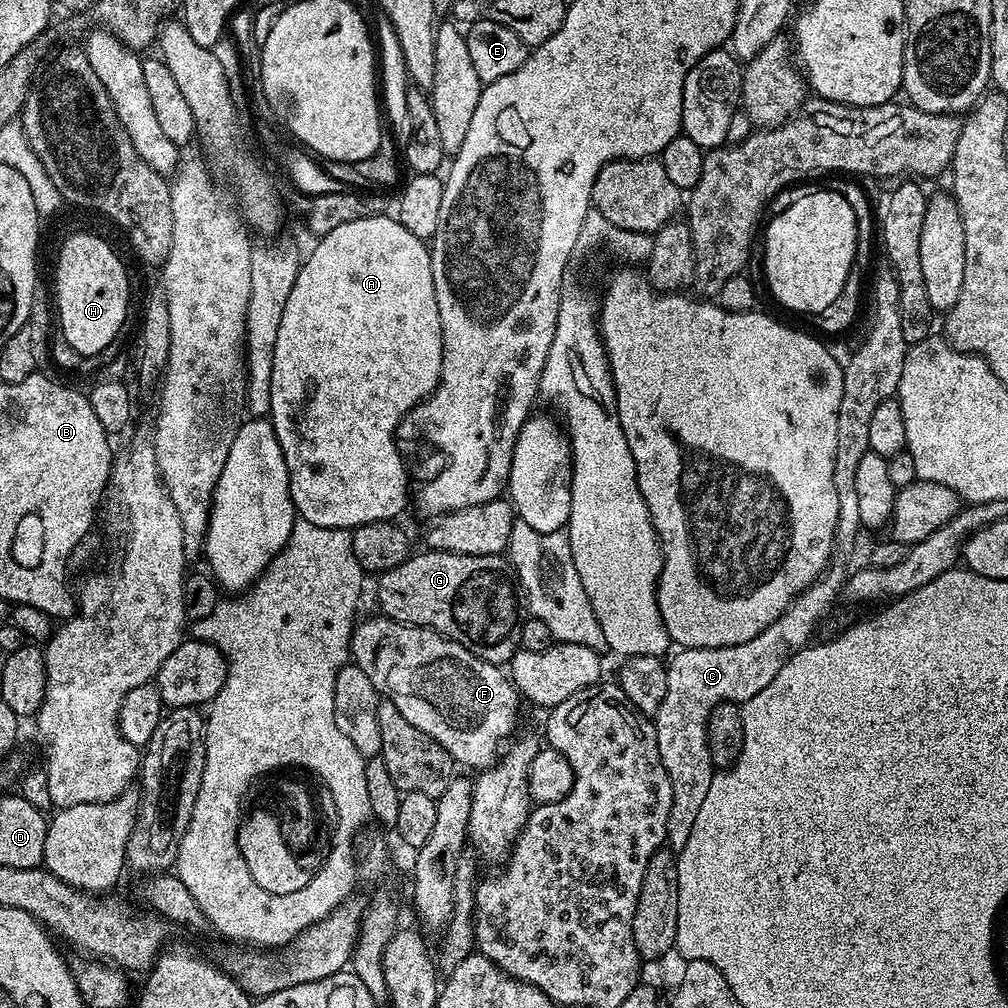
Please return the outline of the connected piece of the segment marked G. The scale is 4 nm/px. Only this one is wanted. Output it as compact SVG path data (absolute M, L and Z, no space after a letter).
M423 551L417 556L409 555L394 570L379 573L380 581L376 584L379 611L400 624L431 628L486 662L507 665L520 648L522 623L522 596L512 565L503 555Z

